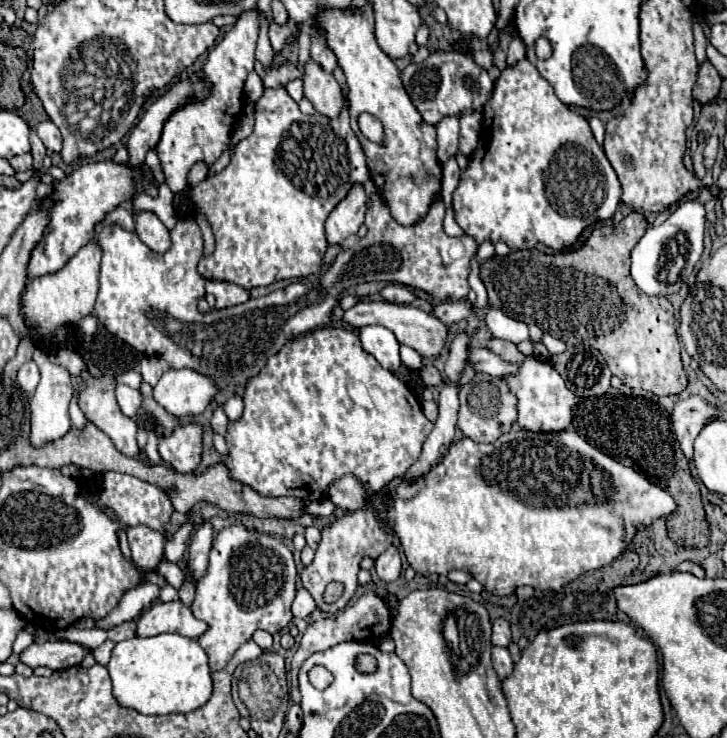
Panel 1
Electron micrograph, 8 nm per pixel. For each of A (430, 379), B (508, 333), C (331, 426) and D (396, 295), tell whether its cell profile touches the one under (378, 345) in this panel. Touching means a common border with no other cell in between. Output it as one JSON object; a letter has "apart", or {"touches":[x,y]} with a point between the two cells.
{"A":"apart","B":"apart","C":{"touches":[371,355]},"D":"apart"}

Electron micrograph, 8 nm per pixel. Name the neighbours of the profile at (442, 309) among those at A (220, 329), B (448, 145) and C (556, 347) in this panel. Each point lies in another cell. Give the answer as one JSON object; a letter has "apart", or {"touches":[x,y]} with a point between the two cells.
{"A":{"touches":[450,299]},"B":"apart","C":"apart"}

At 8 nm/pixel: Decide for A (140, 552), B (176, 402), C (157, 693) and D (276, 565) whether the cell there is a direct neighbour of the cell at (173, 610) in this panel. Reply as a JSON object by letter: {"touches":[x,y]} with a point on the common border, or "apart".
{"A":"apart","B":"apart","C":{"touches":[168,632]},"D":{"touches":[199,619]}}

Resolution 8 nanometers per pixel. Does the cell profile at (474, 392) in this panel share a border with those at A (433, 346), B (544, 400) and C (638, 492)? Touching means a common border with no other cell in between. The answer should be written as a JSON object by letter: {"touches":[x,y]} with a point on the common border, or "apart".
{"A":"apart","B":{"touches":[516,399]},"C":{"touches":[491,441]}}

